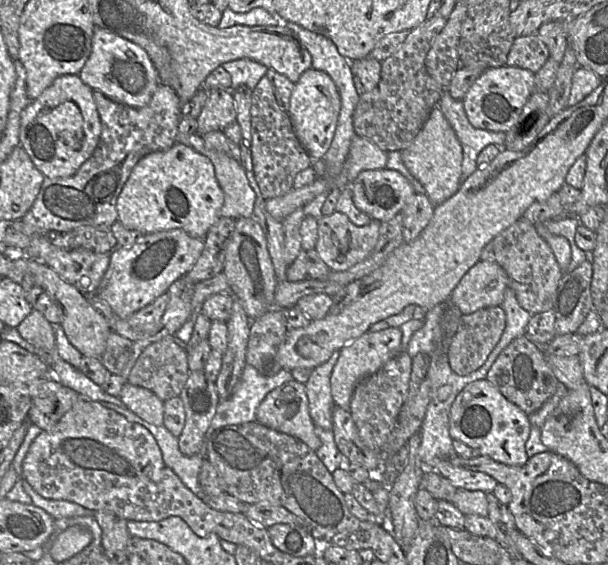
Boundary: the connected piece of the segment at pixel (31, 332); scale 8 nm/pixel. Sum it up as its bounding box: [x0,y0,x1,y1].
[16,309,55,365]

